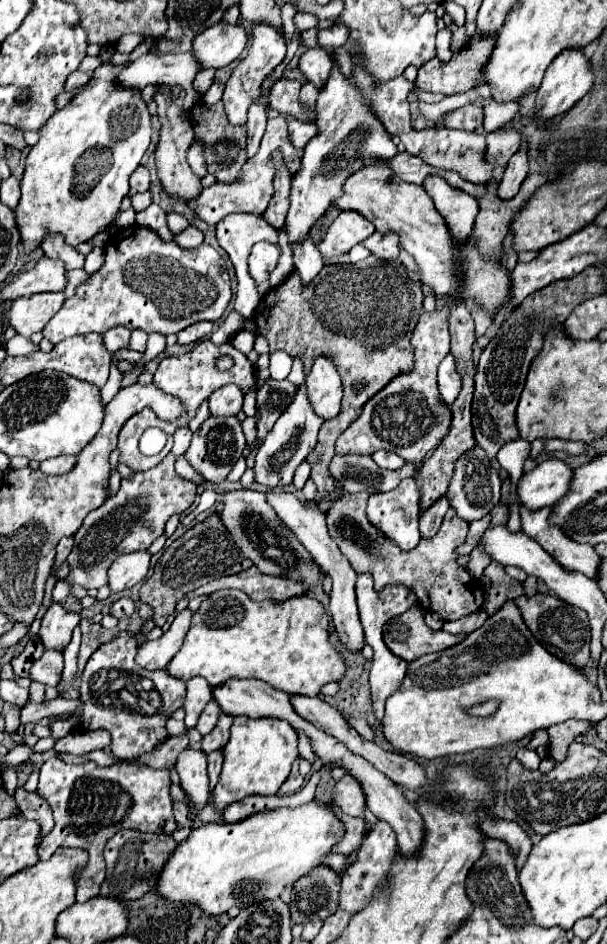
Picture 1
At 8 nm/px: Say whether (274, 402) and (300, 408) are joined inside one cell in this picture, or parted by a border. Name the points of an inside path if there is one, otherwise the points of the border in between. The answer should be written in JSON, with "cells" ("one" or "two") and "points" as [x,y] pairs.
{"cells":"two","points":[[259,448],[266,439],[268,432],[278,421],[278,418],[286,411],[291,401],[294,401],[294,396],[296,396],[299,387]]}

